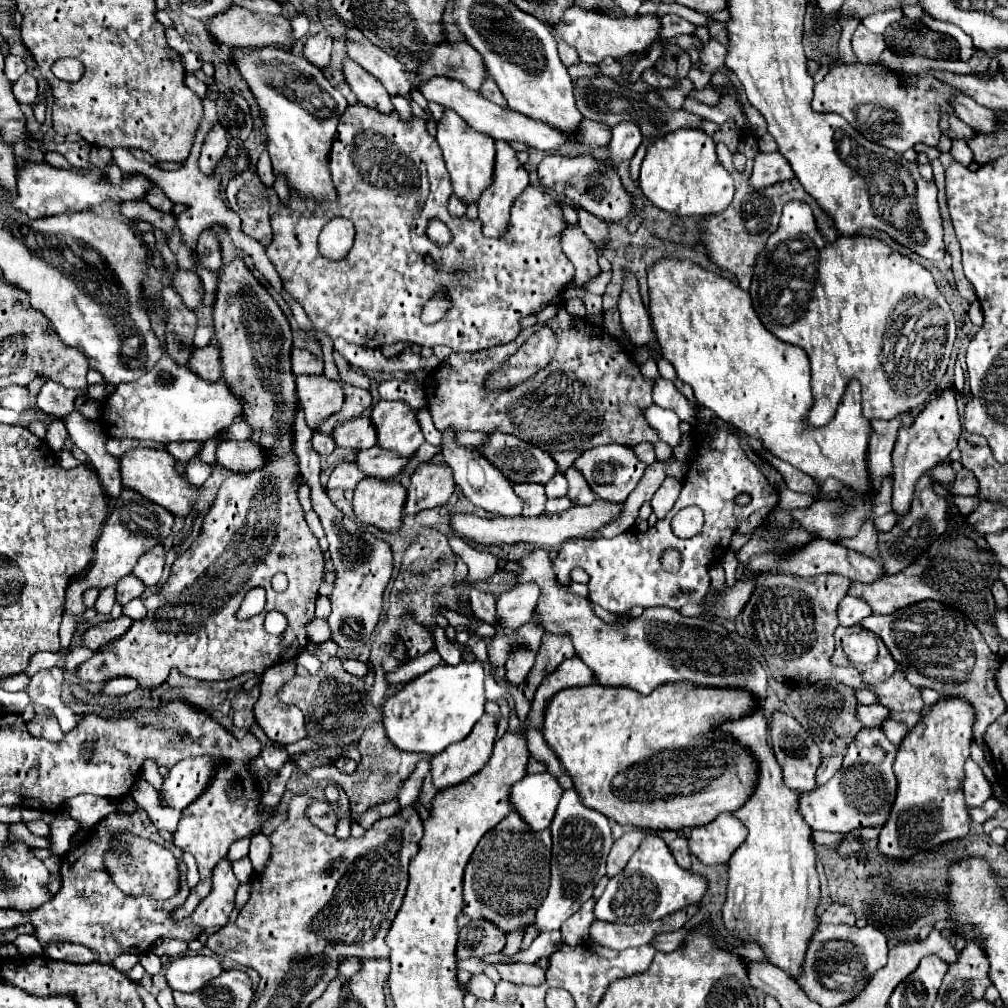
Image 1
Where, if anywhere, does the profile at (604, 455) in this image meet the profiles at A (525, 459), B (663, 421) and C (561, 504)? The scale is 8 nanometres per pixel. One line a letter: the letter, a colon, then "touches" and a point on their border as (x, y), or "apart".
A: apart
B: apart
C: apart

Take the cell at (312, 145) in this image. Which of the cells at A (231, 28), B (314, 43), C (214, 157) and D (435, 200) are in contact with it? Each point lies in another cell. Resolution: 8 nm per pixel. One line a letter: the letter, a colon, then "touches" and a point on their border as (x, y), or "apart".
A: touches (249, 46)
B: touches (312, 64)
C: apart
D: touches (326, 166)

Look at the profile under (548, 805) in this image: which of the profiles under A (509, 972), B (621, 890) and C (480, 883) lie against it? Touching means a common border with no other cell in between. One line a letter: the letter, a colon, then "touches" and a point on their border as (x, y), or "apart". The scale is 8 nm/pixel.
A: apart
B: apart
C: touches (526, 821)

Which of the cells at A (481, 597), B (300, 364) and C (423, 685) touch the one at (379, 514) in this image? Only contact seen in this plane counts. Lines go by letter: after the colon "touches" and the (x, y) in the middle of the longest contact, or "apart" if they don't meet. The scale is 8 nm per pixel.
A: apart
B: apart
C: apart

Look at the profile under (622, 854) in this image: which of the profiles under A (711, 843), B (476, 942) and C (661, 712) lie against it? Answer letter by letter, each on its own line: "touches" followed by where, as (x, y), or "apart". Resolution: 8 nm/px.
A: apart
B: apart
C: touches (645, 829)

